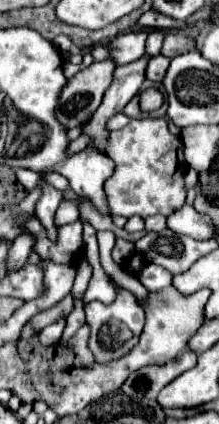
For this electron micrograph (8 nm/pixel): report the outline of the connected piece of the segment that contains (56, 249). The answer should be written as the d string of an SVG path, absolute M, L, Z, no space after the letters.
M31 219L25 223L25 231L27 233L33 233L37 237L37 245L35 245L35 251L41 255L43 261L51 259L55 263L77 263L77 259L73 257L75 253L81 251L83 247L83 225L81 221L75 221L75 223L69 223L69 225L63 225L59 227L59 239L57 243L51 243L47 239L47 233L45 233L45 227L41 225L39 219Z

